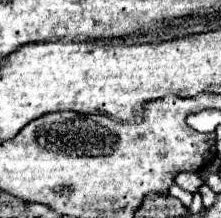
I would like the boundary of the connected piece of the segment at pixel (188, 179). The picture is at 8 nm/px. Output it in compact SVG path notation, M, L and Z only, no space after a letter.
M179 172L179 174L175 176L175 182L177 182L181 188L189 190L191 194L199 192L199 188L205 184L205 180L201 178L199 172Z

